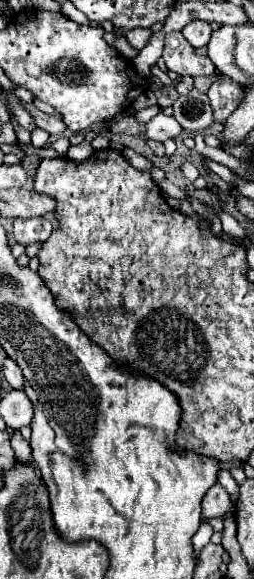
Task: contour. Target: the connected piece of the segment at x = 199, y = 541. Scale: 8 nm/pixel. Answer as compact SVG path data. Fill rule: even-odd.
M202 523L200 525L200 529L196 531L196 535L192 537L192 545L194 545L194 561L198 563L198 555L200 555L200 551L202 551L202 547L210 541L210 537L212 537L212 527L208 527L208 523Z

